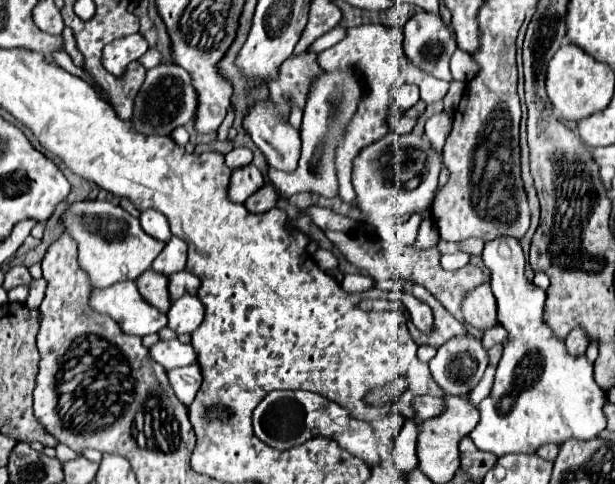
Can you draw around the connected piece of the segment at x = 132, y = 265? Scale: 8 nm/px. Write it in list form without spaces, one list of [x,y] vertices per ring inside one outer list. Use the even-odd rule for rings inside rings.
[[[75,202],[67,210],[63,226],[79,242],[79,266],[89,274],[95,288],[107,288],[123,280],[137,280],[151,268],[153,260],[165,246],[165,242],[149,238],[149,234],[141,230],[139,218],[133,218],[121,206],[111,202]]]

